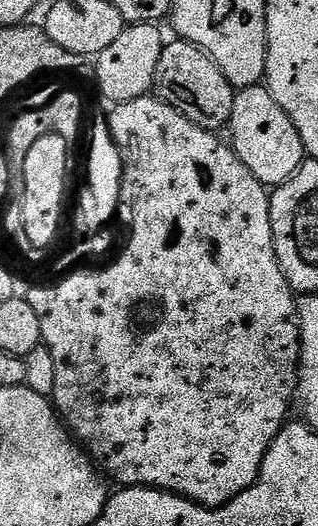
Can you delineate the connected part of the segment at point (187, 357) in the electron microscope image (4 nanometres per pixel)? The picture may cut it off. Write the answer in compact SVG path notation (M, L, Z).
M153 95L148 101L133 99L131 102L121 102L118 113L114 115L114 131L117 134L118 141L121 141L119 151L125 153L126 161L126 174L122 176L125 190L120 191L116 217L123 226L128 223L132 223L134 226L134 241L132 245L128 245L130 252L122 258L121 264L115 265L114 269L103 274L102 277L83 276L79 272L71 272L61 278L63 281L59 285L50 285L47 289L34 289L31 293L28 293L28 299L32 303L32 311L36 311L36 315L40 318L42 344L48 347L48 351L52 351L52 359L56 363L56 387L54 388L52 404L59 418L64 422L65 428L77 438L81 448L96 462L97 468L105 476L107 473L112 480L119 481L117 483L119 486L160 489L163 493L175 493L181 497L187 497L189 501L204 505L207 509L220 509L232 499L236 499L236 495L240 495L245 489L254 485L254 480L262 469L264 455L268 451L268 447L274 442L278 432L282 430L282 426L287 424L288 416L286 417L286 412L290 409L290 401L292 405L295 400L298 387L298 359L302 356L302 338L298 331L296 294L290 288L288 279L280 267L278 256L274 250L272 219L270 218L270 193L267 186L262 185L256 179L256 175L252 175L252 171L248 171L248 167L244 167L244 163L240 163L240 159L235 155L233 148L223 138L223 142L218 138L221 136L217 132L196 127L191 121L184 119L184 115L180 115L180 111L176 111L172 106L159 101L157 96Z

